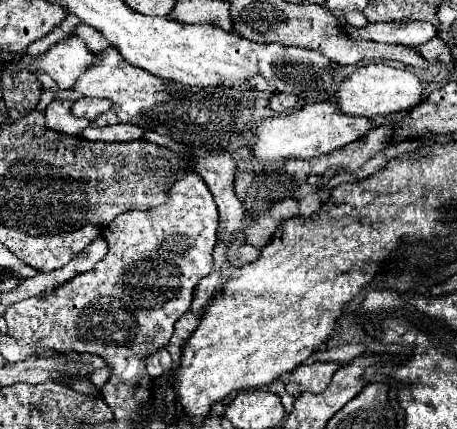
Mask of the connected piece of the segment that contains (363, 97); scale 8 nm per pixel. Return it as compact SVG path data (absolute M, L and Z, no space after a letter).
M372 63L366 67L356 69L336 93L340 111L344 115L362 115L362 117L378 117L378 115L390 115L414 109L422 103L422 83L410 69L390 67L382 63Z

